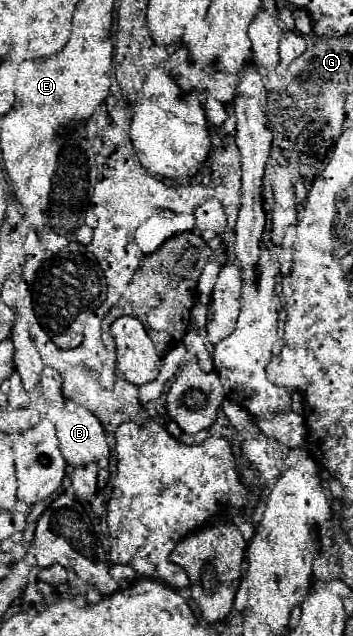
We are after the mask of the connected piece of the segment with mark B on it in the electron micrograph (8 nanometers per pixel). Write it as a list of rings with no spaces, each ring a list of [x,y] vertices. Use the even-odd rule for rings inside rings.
[[[84,406],[62,414],[56,422],[56,436],[62,458],[74,466],[108,456],[102,424]]]

